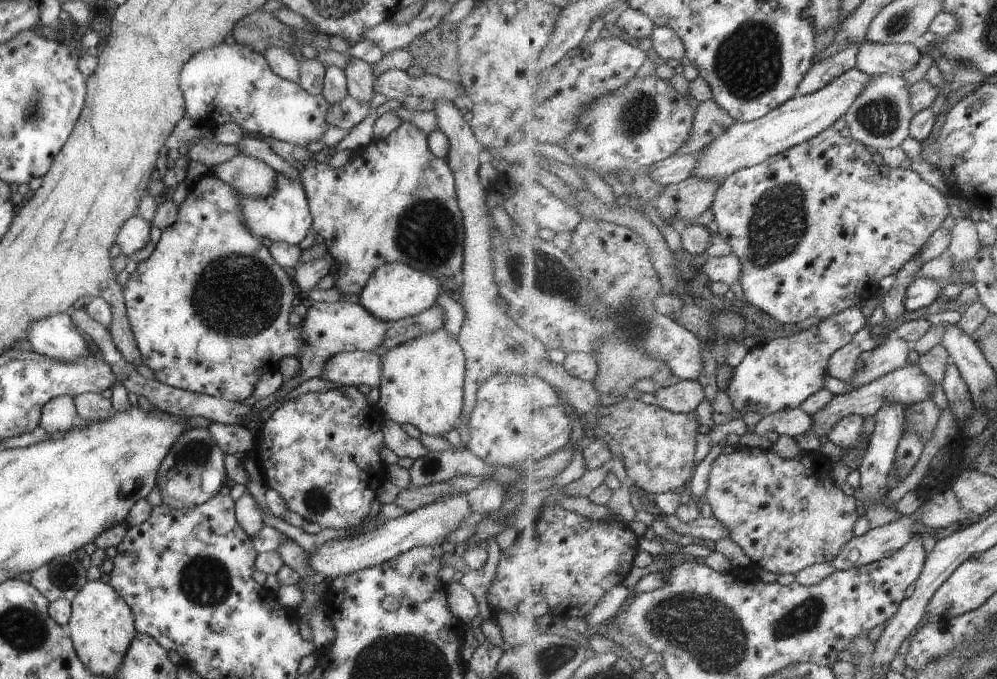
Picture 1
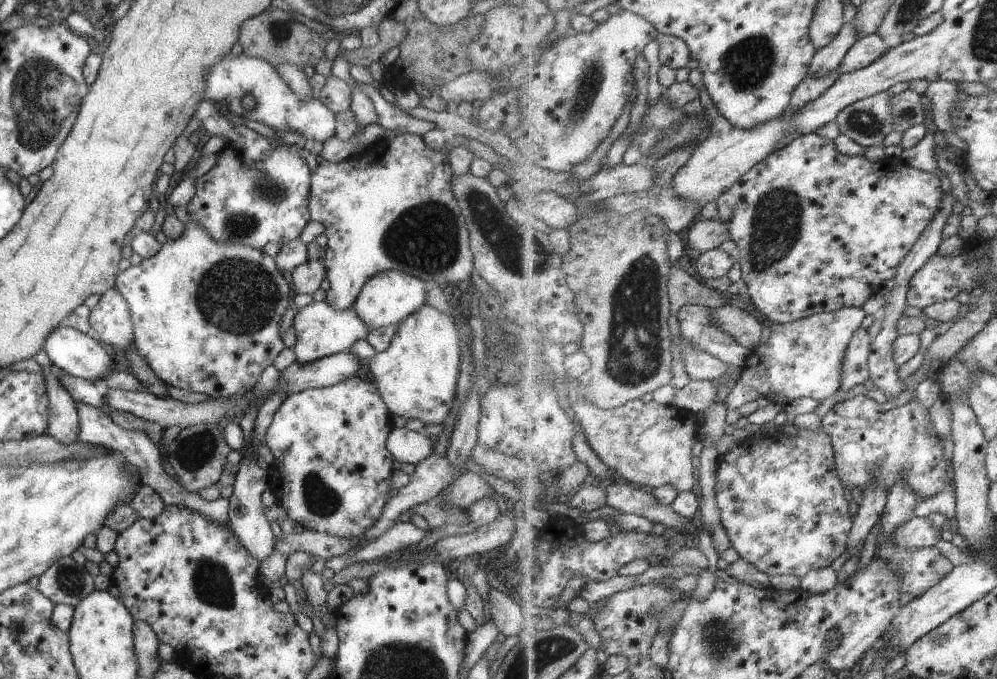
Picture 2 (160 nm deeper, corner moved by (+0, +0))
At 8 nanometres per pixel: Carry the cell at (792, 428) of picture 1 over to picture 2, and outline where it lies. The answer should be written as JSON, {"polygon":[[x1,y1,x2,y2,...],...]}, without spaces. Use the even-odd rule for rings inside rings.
{"polygon":[[858,395,846,402,835,404,822,418,821,424,832,438,836,456,838,475,843,484,849,488,861,488,880,483,891,490,894,484,902,478,910,484,916,492,919,500,937,496,949,486,950,479,955,476,952,464,952,472,947,470,947,462,943,458,943,441,936,433,933,434,928,427,928,414,920,399,907,403,901,407,895,407,887,412,879,409,879,404,865,395]]}

